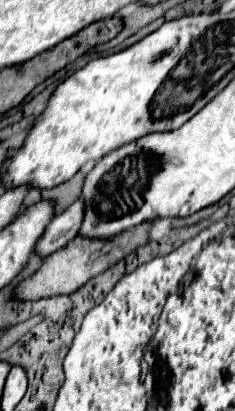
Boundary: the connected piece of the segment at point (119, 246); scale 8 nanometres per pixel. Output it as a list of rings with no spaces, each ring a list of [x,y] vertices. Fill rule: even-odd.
[[[142,222],[126,232],[122,232],[120,236],[112,236],[112,240],[100,240],[100,238],[84,238],[84,236],[76,236],[72,242],[68,242],[64,248],[52,252],[42,268],[26,278],[24,282],[20,282],[20,286],[16,288],[16,296],[20,300],[38,300],[38,298],[46,298],[46,296],[56,296],[56,294],[70,294],[72,290],[78,290],[80,286],[84,286],[90,278],[94,278],[96,274],[108,270],[112,264],[116,264],[118,260],[122,260],[124,256],[128,256],[130,252],[134,252],[136,248],[144,246],[146,242],[150,242],[150,230],[152,230],[154,222]]]

